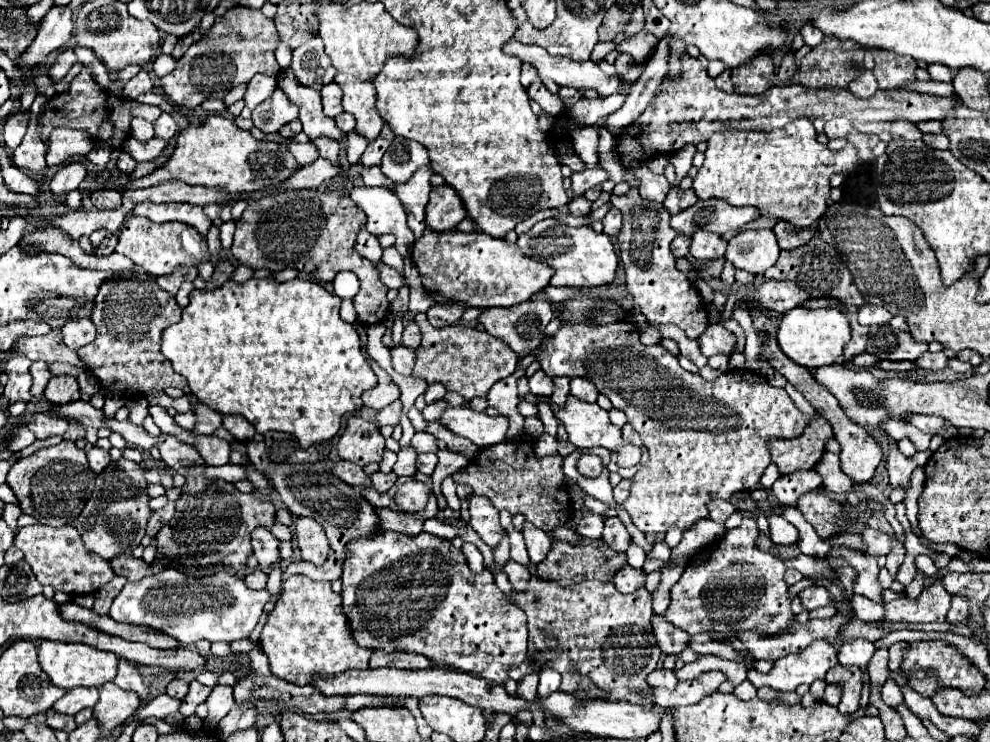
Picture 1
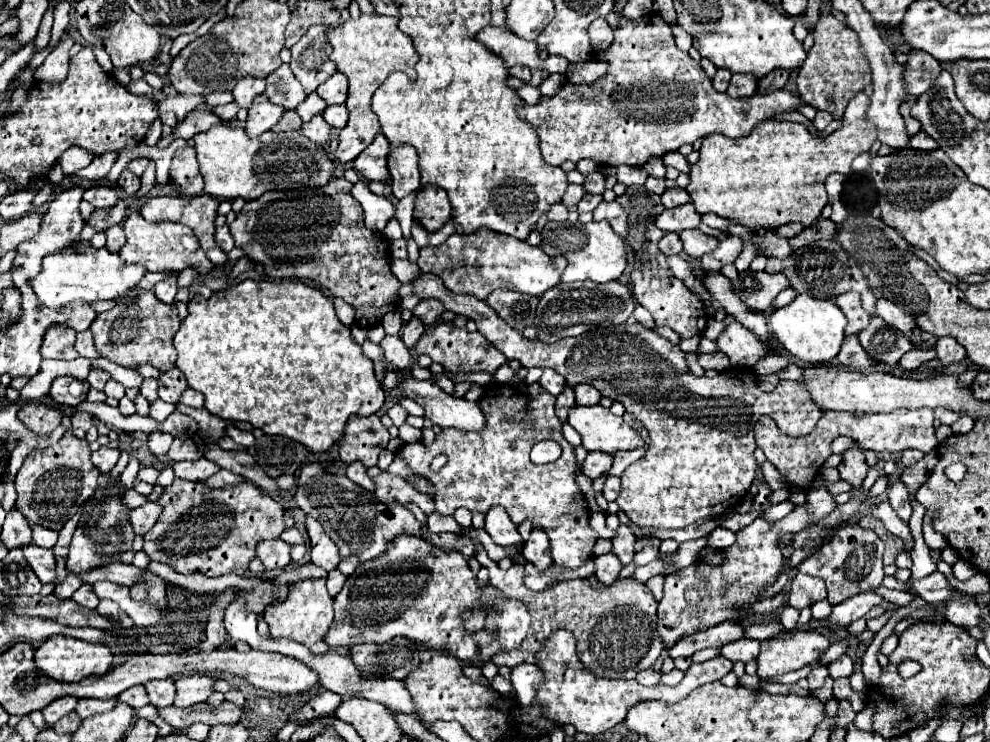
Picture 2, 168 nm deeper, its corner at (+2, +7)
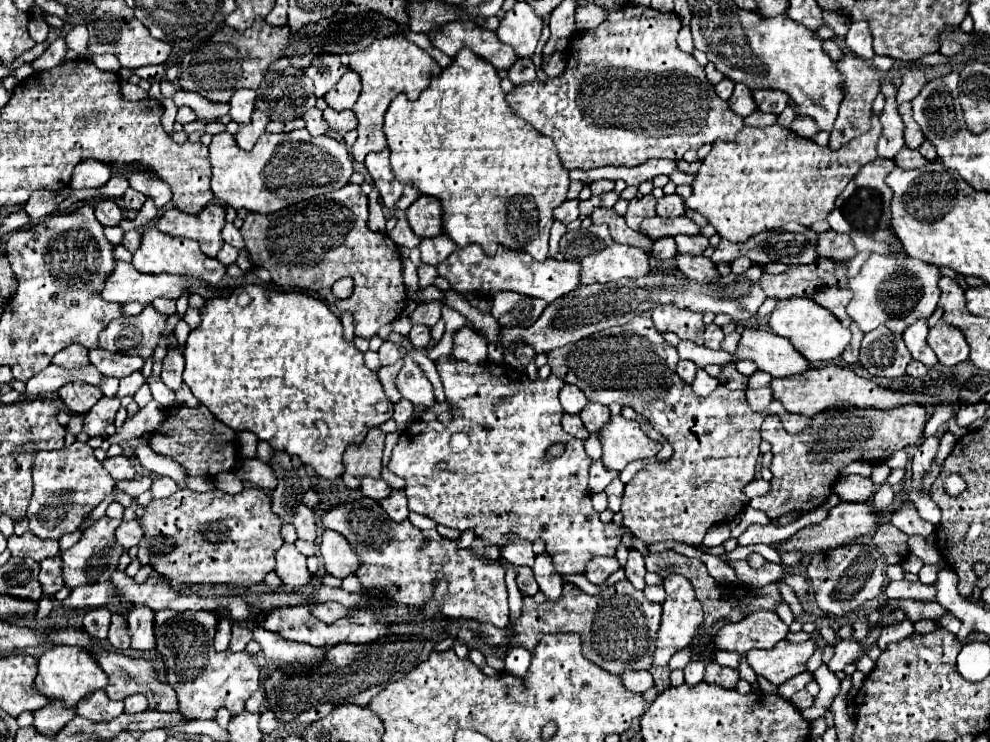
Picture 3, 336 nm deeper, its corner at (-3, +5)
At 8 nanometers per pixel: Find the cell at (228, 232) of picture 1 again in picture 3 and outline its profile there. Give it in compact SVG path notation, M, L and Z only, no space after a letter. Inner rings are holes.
M224 244L224 248L218 252L218 256L216 256L216 260L218 262L222 262L224 266L230 266L230 264L234 264L236 262L236 258L238 258L238 250L234 248L234 246L230 246L230 244Z

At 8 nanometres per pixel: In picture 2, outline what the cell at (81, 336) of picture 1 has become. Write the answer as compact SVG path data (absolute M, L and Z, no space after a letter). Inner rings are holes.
M89 330L85 332L77 332L77 340L75 340L75 350L79 352L79 356L85 356L85 358L99 358L95 346L93 346L93 334Z

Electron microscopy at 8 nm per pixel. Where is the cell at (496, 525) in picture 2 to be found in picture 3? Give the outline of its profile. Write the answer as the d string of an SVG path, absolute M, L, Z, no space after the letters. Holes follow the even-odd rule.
M510 542L508 546L504 546L502 550L502 558L506 564L510 566L534 566L534 552L532 552L532 544L530 542Z

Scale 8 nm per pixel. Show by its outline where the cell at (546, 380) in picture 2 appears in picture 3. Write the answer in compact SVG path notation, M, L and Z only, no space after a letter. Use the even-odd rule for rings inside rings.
M566 384L562 388L560 402L564 406L564 412L568 412L568 414L580 414L586 408L586 404L588 404L586 396L582 394L582 390L578 390L576 386L570 386L570 384Z

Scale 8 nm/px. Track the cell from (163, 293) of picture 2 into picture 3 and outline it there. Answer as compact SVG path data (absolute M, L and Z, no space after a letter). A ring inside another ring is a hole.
M158 298L152 302L152 306L160 312L160 314L166 314L166 316L172 316L176 312L176 300L170 300L170 298Z

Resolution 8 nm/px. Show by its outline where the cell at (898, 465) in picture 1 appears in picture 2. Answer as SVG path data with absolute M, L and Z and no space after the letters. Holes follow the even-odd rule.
M897 480L889 486L889 502L893 506L893 510L897 512L897 516L903 522L909 522L911 518L911 504L909 504L909 490L905 486L905 482Z

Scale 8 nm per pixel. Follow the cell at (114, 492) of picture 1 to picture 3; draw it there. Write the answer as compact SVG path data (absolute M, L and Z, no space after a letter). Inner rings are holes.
M104 516L92 528L84 530L82 540L78 544L74 544L72 548L68 548L68 550L64 550L60 554L60 558L62 558L62 572L64 572L62 574L64 586L76 588L76 586L84 586L84 584L106 582L110 578L110 574L116 572L118 558L124 552L124 548L118 546L116 540L114 540L114 530L116 530L118 524L120 524L120 520L112 520L112 518Z

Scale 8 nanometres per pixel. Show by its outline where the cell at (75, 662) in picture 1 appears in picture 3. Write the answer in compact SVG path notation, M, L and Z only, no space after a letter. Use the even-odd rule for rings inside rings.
M52 646L38 660L38 676L34 680L36 690L50 700L60 700L66 708L76 708L82 698L86 698L94 690L104 688L106 684L108 676L100 670L96 660L76 646Z

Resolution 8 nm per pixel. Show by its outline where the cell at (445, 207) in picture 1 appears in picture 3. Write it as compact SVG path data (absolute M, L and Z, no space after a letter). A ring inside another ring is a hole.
M420 196L406 210L408 226L414 230L418 238L430 238L442 234L442 206L438 200Z

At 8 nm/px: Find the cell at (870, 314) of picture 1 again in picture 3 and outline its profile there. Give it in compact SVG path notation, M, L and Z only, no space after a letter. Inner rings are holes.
M918 320L918 322L914 322L912 326L906 328L902 338L904 338L906 348L912 354L912 358L920 360L924 366L932 368L938 362L938 358L936 358L934 350L926 344L926 336L928 336L928 322L926 320Z

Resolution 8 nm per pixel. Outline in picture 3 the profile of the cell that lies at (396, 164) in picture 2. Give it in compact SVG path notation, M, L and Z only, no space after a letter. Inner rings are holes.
M404 186L404 192L402 192L400 200L398 200L398 206L394 206L394 208L396 210L406 210L416 198L418 198L418 190L414 186Z

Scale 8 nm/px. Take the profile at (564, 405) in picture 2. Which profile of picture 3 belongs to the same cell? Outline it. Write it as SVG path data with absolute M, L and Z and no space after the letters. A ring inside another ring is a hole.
M564 414L564 418L562 418L562 426L564 426L564 430L566 430L570 436L574 436L574 438L586 440L586 438L590 436L590 434L588 434L588 430L584 428L584 424L582 424L580 416L570 416L570 414Z

